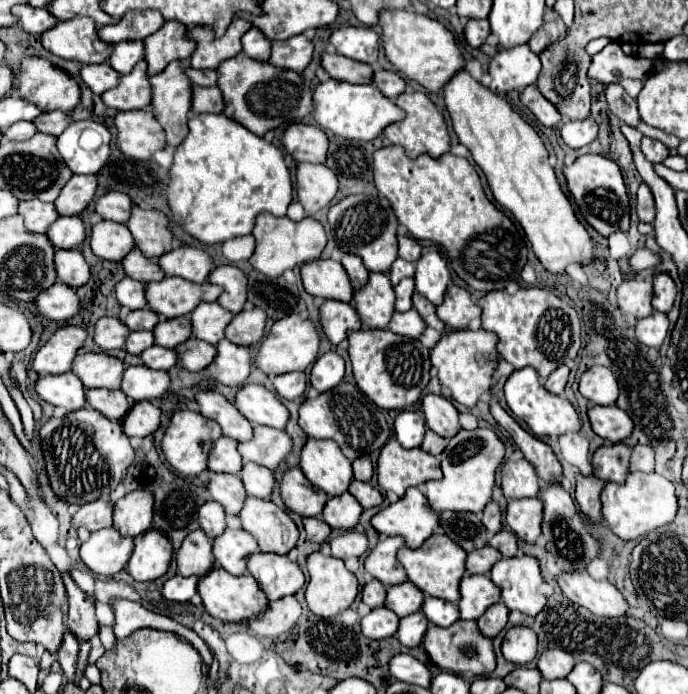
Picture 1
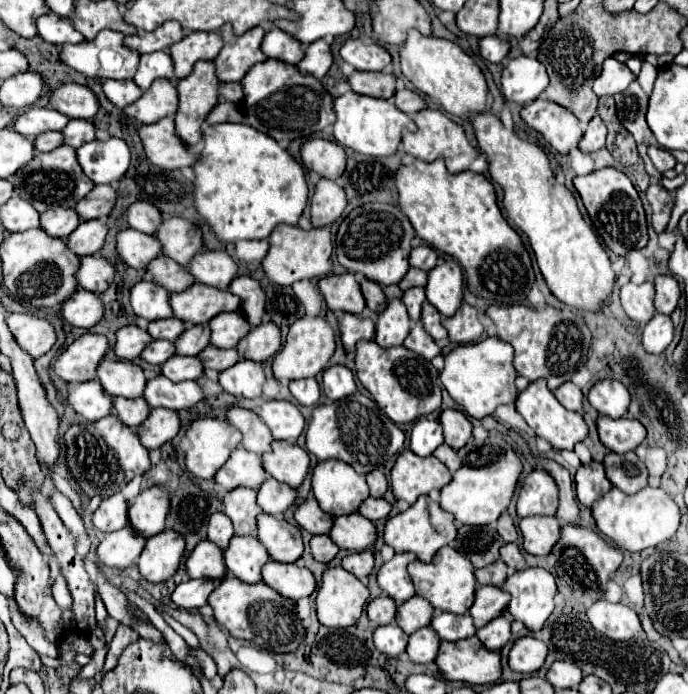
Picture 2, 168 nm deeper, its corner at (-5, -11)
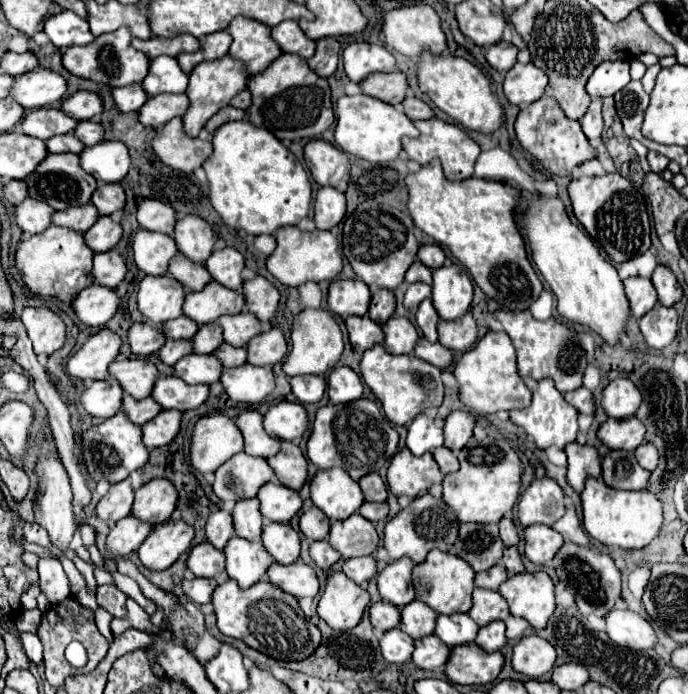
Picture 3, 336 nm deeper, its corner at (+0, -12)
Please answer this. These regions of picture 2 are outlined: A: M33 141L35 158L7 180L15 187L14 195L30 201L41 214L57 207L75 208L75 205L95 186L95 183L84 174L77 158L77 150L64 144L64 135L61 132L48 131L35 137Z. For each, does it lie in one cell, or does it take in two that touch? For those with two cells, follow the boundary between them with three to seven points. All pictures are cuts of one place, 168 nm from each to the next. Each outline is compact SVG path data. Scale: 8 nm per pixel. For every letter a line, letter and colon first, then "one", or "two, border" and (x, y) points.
A: two, border (63, 144), (48, 151), (36, 151)

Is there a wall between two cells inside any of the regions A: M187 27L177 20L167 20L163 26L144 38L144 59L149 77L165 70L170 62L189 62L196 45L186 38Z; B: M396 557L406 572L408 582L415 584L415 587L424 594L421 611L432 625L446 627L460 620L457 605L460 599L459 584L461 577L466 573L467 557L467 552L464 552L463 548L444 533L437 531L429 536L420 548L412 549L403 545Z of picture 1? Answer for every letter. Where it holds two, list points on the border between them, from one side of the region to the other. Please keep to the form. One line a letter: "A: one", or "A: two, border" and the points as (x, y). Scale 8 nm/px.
A: one
B: two, border (424, 597), (427, 595), (441, 597), (456, 604)

